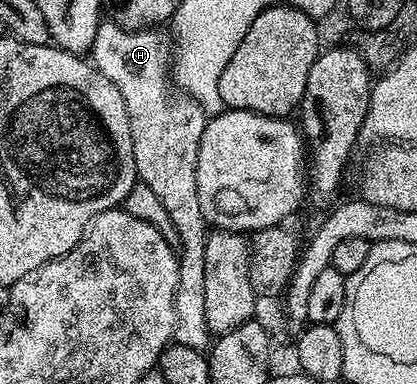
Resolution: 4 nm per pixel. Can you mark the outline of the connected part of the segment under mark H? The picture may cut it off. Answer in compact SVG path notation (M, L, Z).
M103 21L98 24L92 62L120 89L130 118L138 178L160 197L172 217L172 225L176 225L176 233L180 233L173 342L205 352L212 343L212 332L204 317L204 249L208 224L204 213L200 213L196 157L208 116L194 98L176 86L172 78L172 39L162 29L130 31L113 21Z

